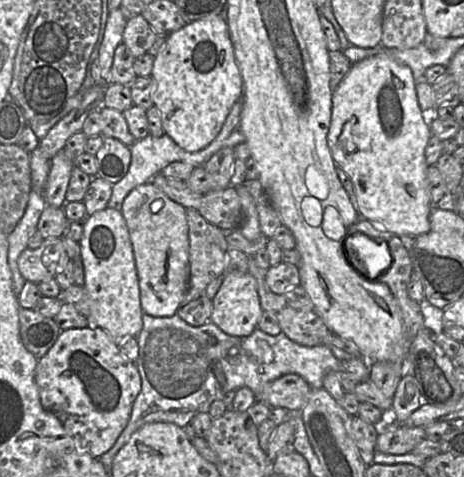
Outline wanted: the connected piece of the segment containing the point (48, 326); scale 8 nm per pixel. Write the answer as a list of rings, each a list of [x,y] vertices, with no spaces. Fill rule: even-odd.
[[[19,309],[20,337],[24,347],[38,360],[56,342],[61,330],[54,318],[44,317],[33,309]]]

